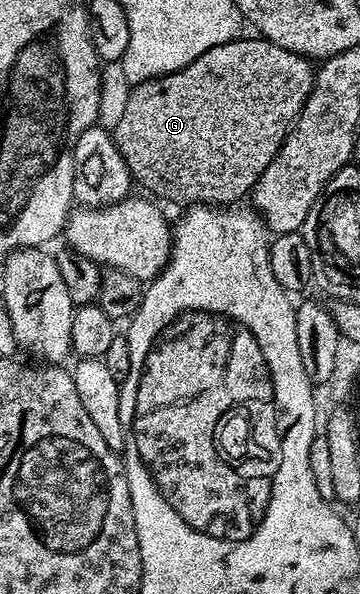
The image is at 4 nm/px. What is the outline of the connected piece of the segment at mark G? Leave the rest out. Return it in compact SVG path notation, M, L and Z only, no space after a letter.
M238 36L227 44L219 44L207 52L203 52L203 56L196 58L190 66L184 66L182 70L176 70L170 74L162 74L159 78L148 78L145 82L136 83L130 89L133 91L130 92L129 99L126 100L125 107L122 108L121 115L117 118L117 127L112 128L111 135L113 142L117 145L123 160L127 164L129 173L133 176L134 183L138 187L140 185L146 186L150 190L150 192L148 191L150 195L158 194L158 196L153 196L158 199L170 198L173 202L185 202L184 205L186 207L212 206L214 208L229 208L250 197L252 188L259 180L263 168L267 168L267 164L271 164L271 160L279 152L279 148L289 132L289 127L297 121L307 96L313 90L315 66L310 59L304 58L301 54L291 52L287 48L279 48L279 44L269 42L263 37L245 37Z

